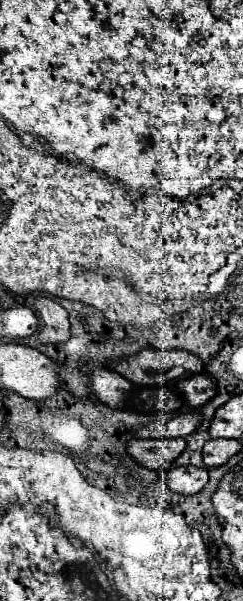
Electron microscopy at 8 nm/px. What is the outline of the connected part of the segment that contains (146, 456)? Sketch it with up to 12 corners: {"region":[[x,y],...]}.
{"region":[[133,438],[129,454],[153,470],[169,470],[185,438]]}

